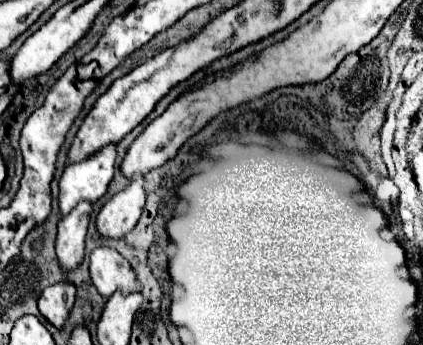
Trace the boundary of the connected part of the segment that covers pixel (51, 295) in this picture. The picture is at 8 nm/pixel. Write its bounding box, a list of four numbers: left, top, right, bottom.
[39,283,75,329]

